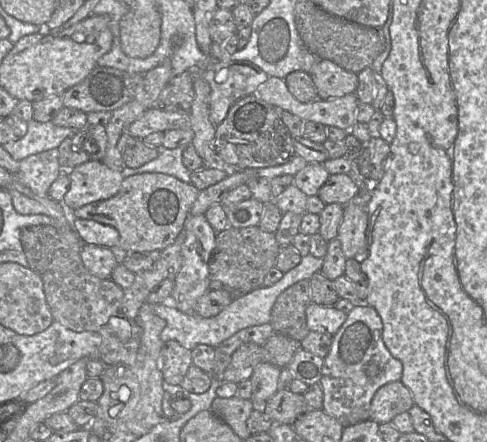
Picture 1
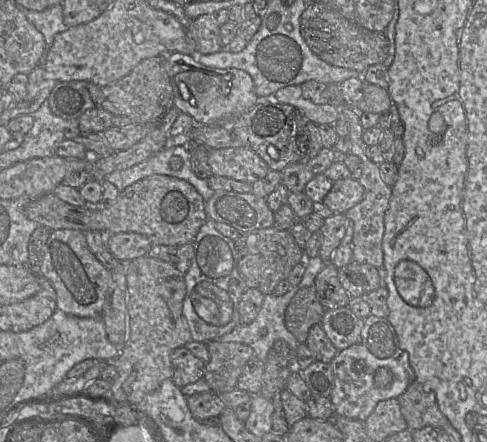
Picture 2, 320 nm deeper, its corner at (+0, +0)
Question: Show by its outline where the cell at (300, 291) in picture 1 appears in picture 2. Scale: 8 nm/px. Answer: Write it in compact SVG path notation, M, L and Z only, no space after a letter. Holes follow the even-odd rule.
M314 286L301 288L285 310L286 328L299 344L306 344L310 329L321 323L325 311Z

